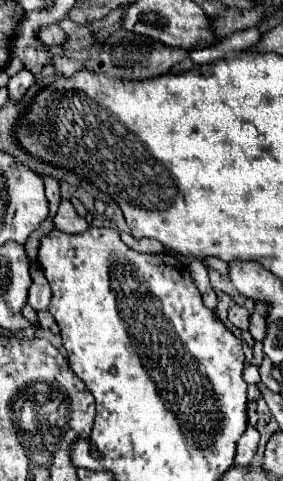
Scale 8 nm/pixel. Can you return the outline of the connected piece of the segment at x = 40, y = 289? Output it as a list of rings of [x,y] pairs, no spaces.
[[[38,261],[30,263],[30,277],[32,277],[32,285],[28,289],[28,303],[34,307],[34,311],[44,311],[48,309],[50,303],[50,285],[38,265]]]

